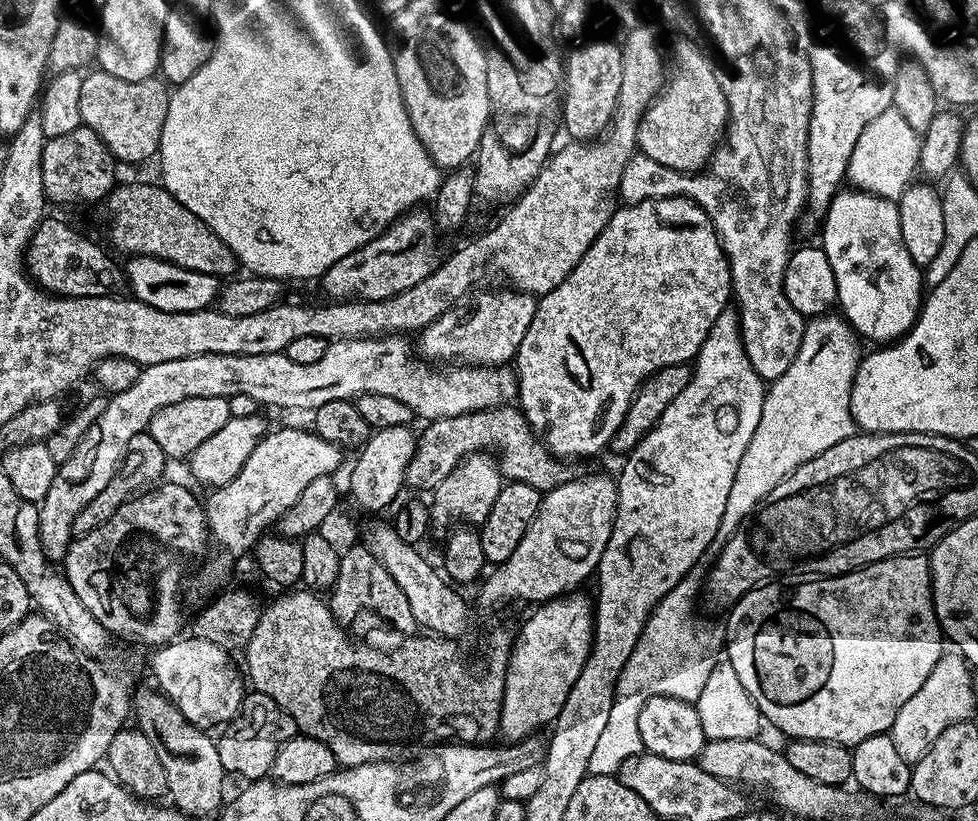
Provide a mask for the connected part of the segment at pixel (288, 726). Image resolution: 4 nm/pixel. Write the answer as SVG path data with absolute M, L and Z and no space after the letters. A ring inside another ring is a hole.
M253 691L243 701L240 711L223 725L221 736L215 741L225 773L245 776L245 781L265 779L272 769L272 762L278 750L290 737L297 735L295 722L270 698ZM224 732L224 733L222 733Z

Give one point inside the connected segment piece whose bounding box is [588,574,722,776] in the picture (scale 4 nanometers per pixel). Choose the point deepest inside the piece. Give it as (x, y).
(674, 654)

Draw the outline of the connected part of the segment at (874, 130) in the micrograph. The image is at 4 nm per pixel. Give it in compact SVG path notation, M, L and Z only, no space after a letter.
M891 110L878 114L854 142L854 150L848 162L847 183L853 189L868 192L884 200L899 201L904 189L910 183L910 175L915 175L916 162L920 153L918 134L906 126L902 114Z

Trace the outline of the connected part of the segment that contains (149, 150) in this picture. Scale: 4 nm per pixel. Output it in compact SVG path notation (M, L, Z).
M93 70L82 79L80 122L104 143L113 160L121 165L140 164L159 153L169 95L165 81L160 78L126 82L109 72Z

